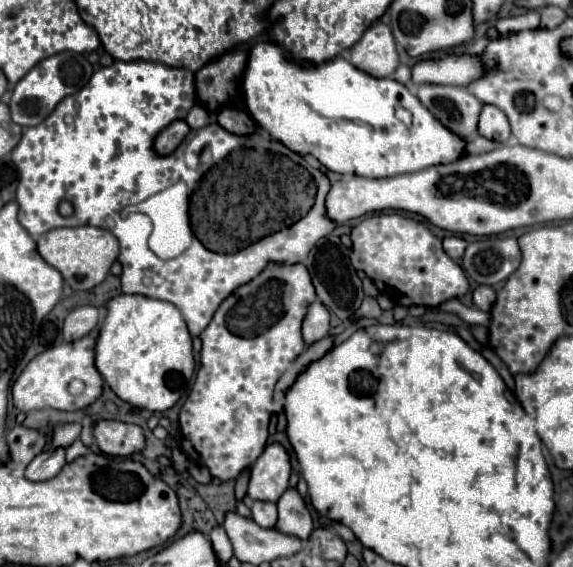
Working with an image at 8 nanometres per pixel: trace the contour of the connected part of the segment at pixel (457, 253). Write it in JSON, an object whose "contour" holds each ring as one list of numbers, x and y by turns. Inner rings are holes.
{"contour":[[447,236,445,240,443,240,443,250,453,258,453,260,459,260,461,258,461,254,465,252,465,240,461,240,459,236]]}

